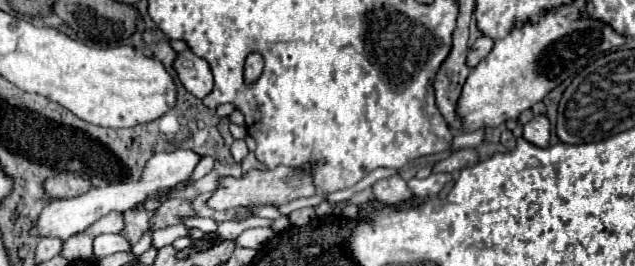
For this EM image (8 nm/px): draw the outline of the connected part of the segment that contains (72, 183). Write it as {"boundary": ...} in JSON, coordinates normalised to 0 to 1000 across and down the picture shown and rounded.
{"boundary":[[[90,658],[71,680],[71,718],[77,748],[106,748],[118,741],[124,726],[134,726],[143,711],[143,680],[131,665],[109,665],[109,658]]]}

